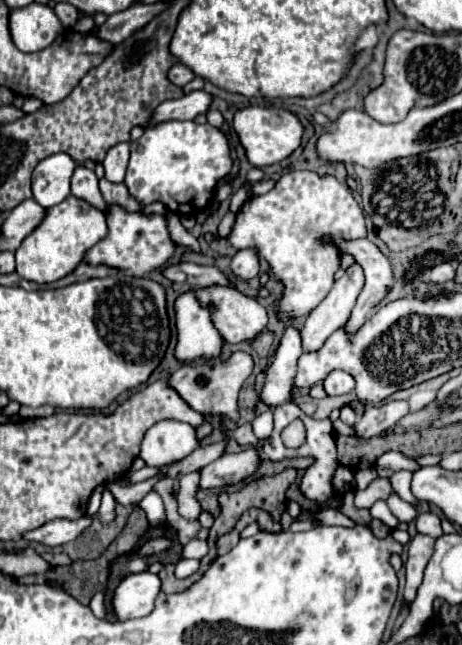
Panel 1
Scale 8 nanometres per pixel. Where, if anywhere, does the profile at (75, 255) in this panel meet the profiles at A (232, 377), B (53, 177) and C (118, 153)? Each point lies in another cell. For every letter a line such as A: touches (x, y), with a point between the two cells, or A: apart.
A: apart
B: touches (58, 203)
C: apart

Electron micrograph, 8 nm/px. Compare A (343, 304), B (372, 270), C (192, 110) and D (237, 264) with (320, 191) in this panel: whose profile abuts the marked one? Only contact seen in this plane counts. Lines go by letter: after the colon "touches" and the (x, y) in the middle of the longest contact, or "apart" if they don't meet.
A: touches (324, 298)
B: touches (337, 237)
C: apart
D: touches (250, 247)

